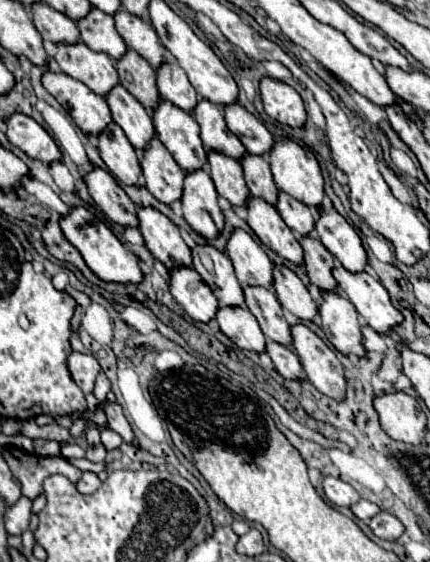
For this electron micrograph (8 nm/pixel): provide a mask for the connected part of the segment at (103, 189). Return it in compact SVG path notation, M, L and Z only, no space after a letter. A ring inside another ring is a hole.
M93 165L91 171L83 175L89 195L99 205L99 209L115 223L127 227L137 227L137 205L127 197L127 193L119 187L109 171Z

